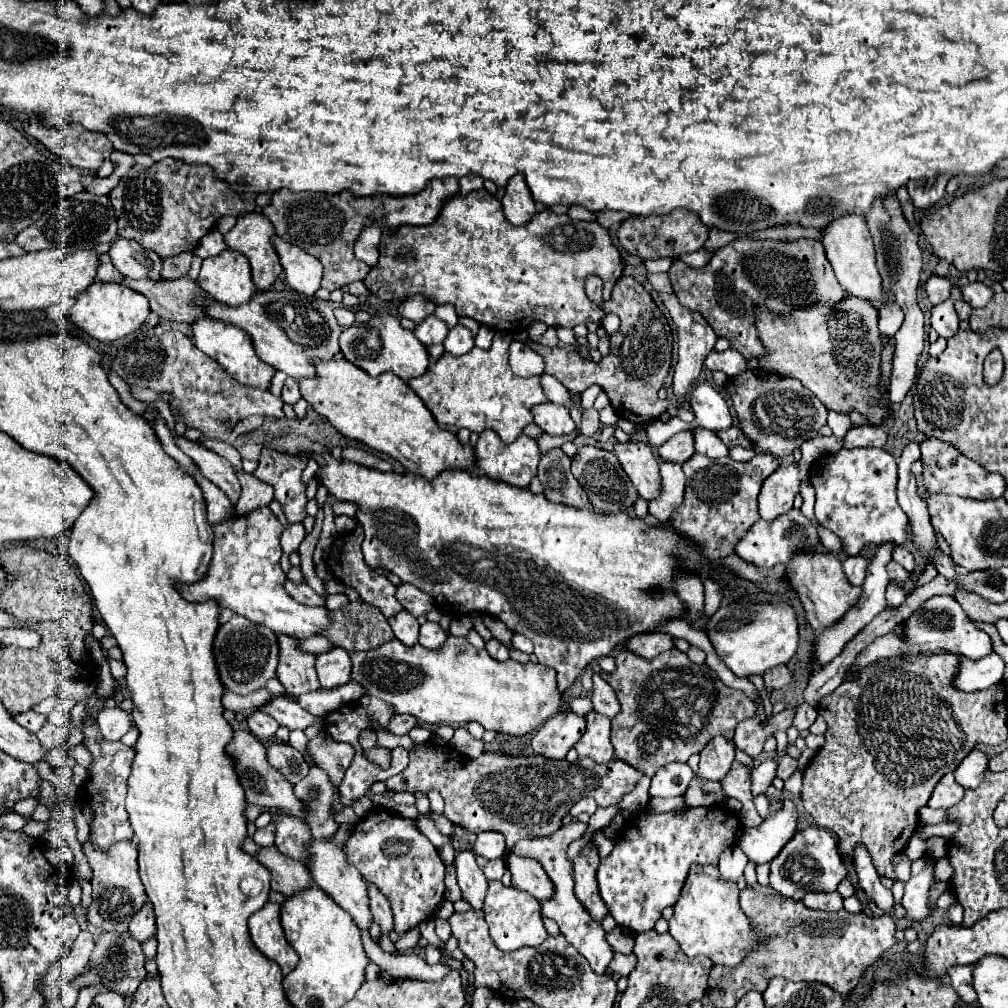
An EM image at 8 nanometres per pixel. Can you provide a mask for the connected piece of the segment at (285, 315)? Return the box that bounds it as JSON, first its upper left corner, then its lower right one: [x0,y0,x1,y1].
[193,291,341,377]

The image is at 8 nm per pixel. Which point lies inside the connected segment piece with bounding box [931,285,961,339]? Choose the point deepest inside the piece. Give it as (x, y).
(944, 320)

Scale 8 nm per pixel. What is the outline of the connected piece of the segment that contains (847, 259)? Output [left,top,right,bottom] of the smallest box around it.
[821,213,893,303]

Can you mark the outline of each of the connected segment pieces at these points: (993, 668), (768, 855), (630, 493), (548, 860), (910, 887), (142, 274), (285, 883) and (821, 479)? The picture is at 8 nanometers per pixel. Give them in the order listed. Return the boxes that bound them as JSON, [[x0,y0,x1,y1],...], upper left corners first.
[[951,653,1005,691],[737,799,799,863],[571,445,637,513],[511,823,613,975],[901,857,935,921],[109,237,161,281],[255,847,311,897],[809,449,907,555]]

